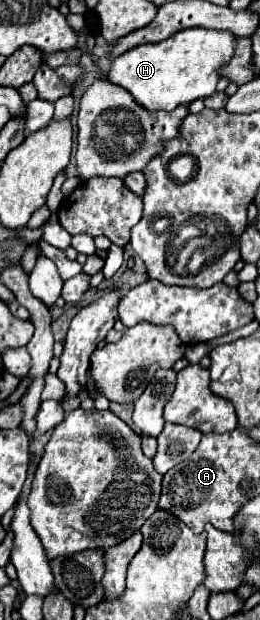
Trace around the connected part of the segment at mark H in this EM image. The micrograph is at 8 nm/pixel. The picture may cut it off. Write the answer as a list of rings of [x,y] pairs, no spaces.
[[[203,27],[183,29],[161,43],[147,43],[119,55],[107,73],[107,81],[129,91],[131,97],[151,113],[173,111],[179,105],[213,95],[219,81],[219,67],[233,57],[233,47],[235,37],[229,31]]]

